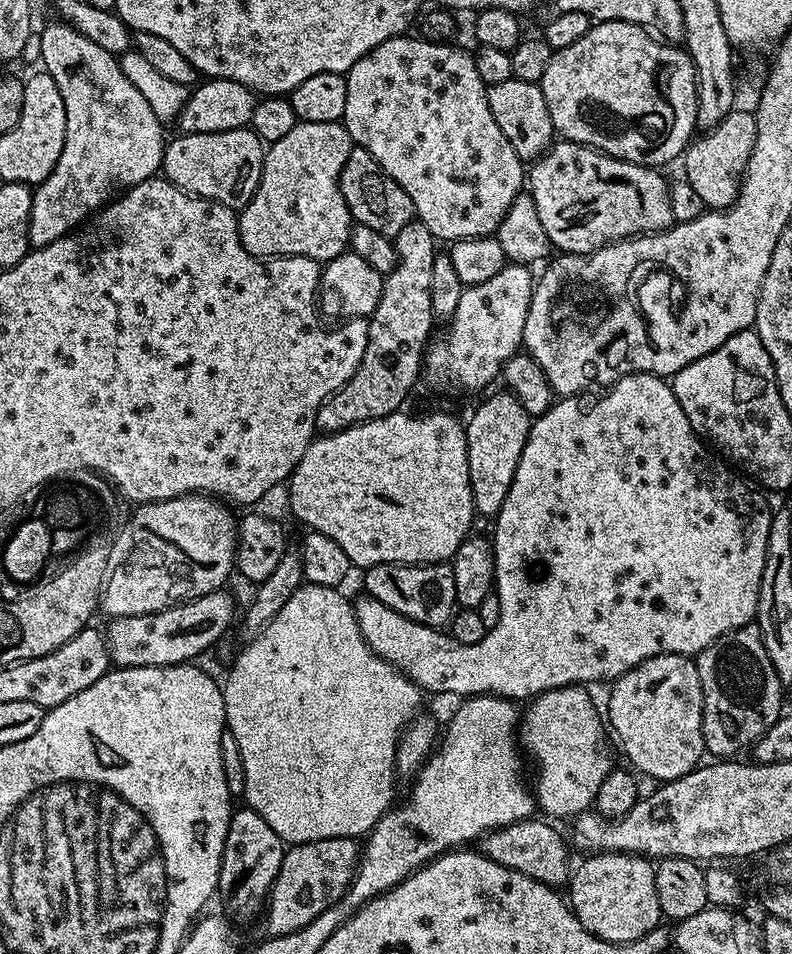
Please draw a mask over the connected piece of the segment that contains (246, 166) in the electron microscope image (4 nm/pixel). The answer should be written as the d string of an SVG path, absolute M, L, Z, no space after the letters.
M251 127L214 134L176 134L164 145L162 176L176 188L204 200L216 200L233 210L243 210L258 190L266 145Z

